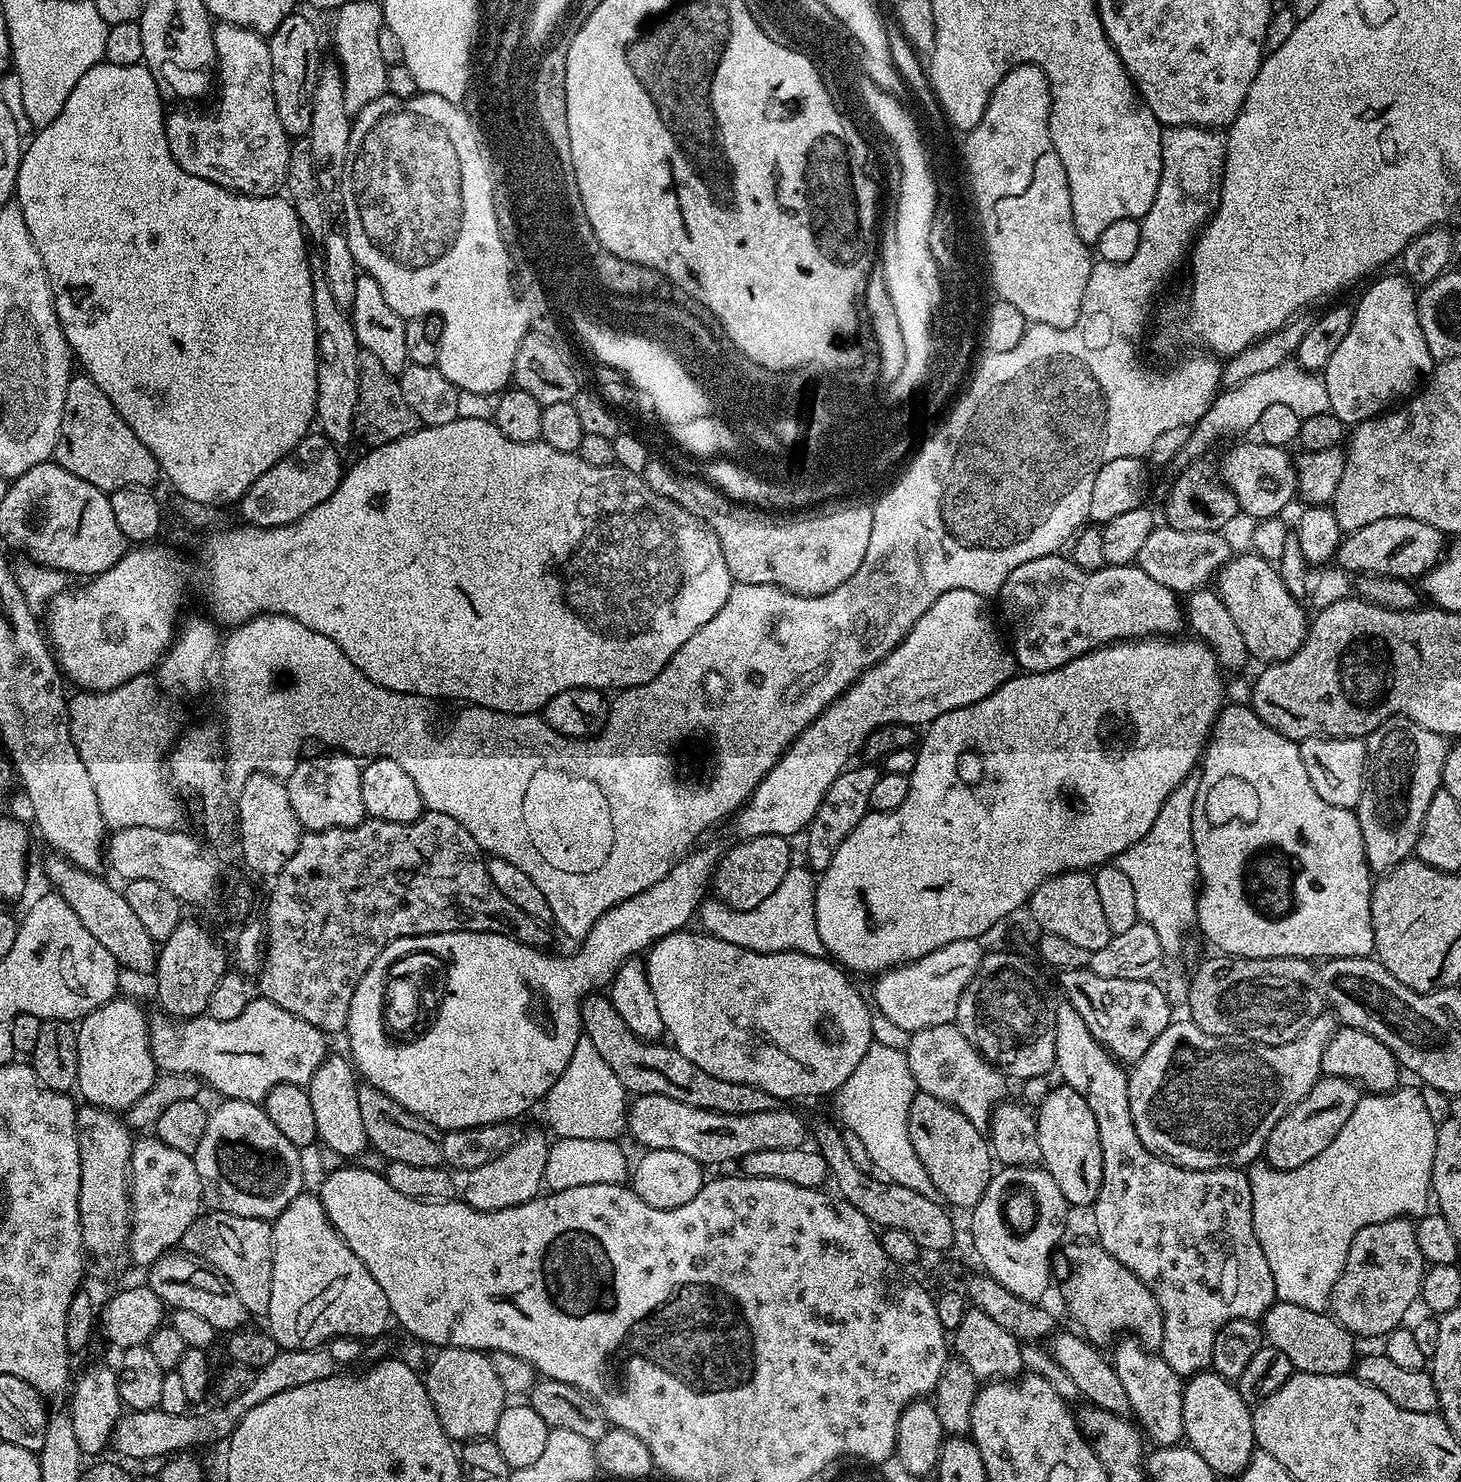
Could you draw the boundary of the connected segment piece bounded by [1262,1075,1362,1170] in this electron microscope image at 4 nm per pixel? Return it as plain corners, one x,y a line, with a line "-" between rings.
1321,1075
1315,1086
1270,1130
1268,1141
1264,1143
1263,1159
1278,1170
1293,1169
1310,1162
1310,1158
1318,1158
1330,1142
1346,1126
1346,1118
1354,1114
1354,1106
1358,1106
1362,1092
1351,1080
1338,1076

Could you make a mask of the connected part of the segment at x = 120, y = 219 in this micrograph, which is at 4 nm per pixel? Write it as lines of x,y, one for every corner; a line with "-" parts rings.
97,66
86,70
86,74
78,78
78,86
70,90
70,98
66,98
62,114
27,141
16,175
14,200
20,205
26,226
34,238
34,246
42,258
60,325
73,357
79,367
80,364
84,367
81,368
83,375
89,376
98,390
110,398
126,426
130,426
130,430
138,434
142,446
154,454
163,479
168,479
179,495
213,506
235,505
248,493
250,486
270,470
270,466
286,458
302,437
309,435
311,428
308,427
311,424
313,427
316,420
318,353
310,251
304,245
306,233
300,227
300,219
292,208
291,200
280,194
242,196
182,170
182,166
174,162
170,146
164,140
166,112
156,108
156,100
156,83
148,75
147,67

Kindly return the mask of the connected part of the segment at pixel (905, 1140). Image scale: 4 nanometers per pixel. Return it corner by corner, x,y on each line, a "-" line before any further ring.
874,1042
853,1063
850,1078
846,1078
846,1082
842,1082
840,1089
835,1092
835,1119
845,1129
858,1134
875,1171
885,1181
898,1186
910,1186
910,1190
918,1190
918,1194
923,1194
925,1198
940,1200
939,1190
934,1182
930,1182
930,1174
926,1174
926,1166
918,1162
918,1154
914,1154
914,1146
910,1142
910,1102
916,1097
917,1091
914,1074
910,1074
907,1051
903,1047

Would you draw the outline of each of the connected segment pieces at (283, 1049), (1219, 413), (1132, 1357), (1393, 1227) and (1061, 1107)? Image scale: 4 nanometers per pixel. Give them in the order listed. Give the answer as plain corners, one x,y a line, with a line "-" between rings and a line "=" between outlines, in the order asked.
263,998
249,999
246,1010
242,1010
238,1018
230,1018
230,1022
218,1022
218,1018
210,1018
206,1014
187,1018
159,1015
153,1015
150,1020
152,1057
157,1069
164,1074
197,1077
207,1087
209,1084
214,1091
221,1092
221,1097
229,1100
260,1102
271,1088
279,1084
307,1086
310,1078
314,1078
314,1070
318,1070
330,1052
324,1041
327,1040
325,1033
310,1026
310,1022
290,1014
290,1010
282,1010
282,1006
274,1006
274,1002
=
1296,362
1274,366
1274,370
1266,370
1266,374
1254,374
1254,378
1246,378
1238,386
1224,388
1217,395
1210,410
1202,414
1197,424
1191,425
1192,433
1179,453
1179,459
1184,462
1195,461
1211,444
1218,443
1223,436
1236,436
1239,432
1253,431
1258,418
1262,418
1262,410
1275,404
1290,406
1290,410
1294,410
1294,414
1302,418
1329,411
1326,386
1317,373
1309,372
=
1134,1338
1121,1339
1112,1350
1112,1365
1115,1366
1118,1379
1126,1390
1126,1398
1130,1398
1131,1413
1143,1428
1147,1439
1151,1443
1153,1440
1152,1444
1156,1446
1179,1445
1185,1439
1182,1416
1185,1381
1174,1370
1170,1370
1170,1366
1160,1355
1143,1348
=
1411,1219
1362,1226
1354,1234
1350,1254
1346,1254
1346,1266
1338,1282
1334,1282
1331,1315
1356,1338
1383,1338
1405,1323
1408,1307
1417,1303
1425,1271
1426,1261
1422,1250
1418,1250
1416,1225
=
1067,1086
1053,1087
1051,1094
1035,1113
1038,1146
1042,1146
1042,1167
1058,1182
1058,1190
1069,1206
1080,1208
1095,1205
1102,1190
1102,1142
1098,1138
1098,1122
1086,1106
1086,1098

